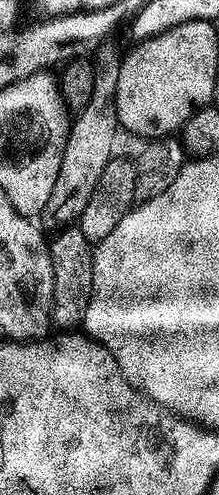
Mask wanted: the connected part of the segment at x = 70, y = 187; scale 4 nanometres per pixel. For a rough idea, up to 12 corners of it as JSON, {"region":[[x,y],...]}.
{"region":[[101,46],[94,90],[69,126],[57,182],[40,216],[75,224],[119,134],[123,54]]}

